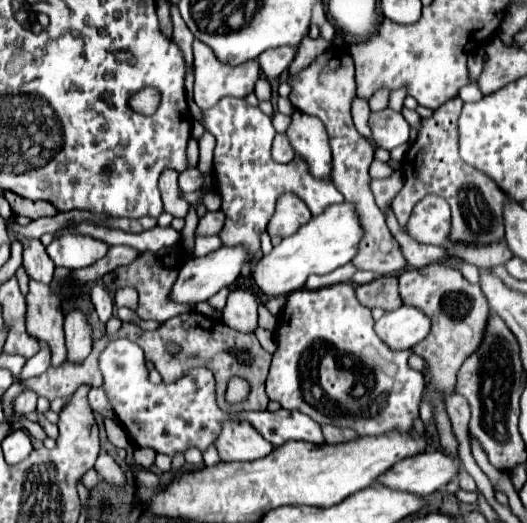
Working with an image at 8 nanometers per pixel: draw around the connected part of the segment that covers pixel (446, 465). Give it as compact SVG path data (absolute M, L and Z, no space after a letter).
M443 450L421 452L417 456L399 460L395 468L389 468L389 472L385 472L385 476L381 476L377 482L401 492L427 496L457 478L459 470L461 464Z

